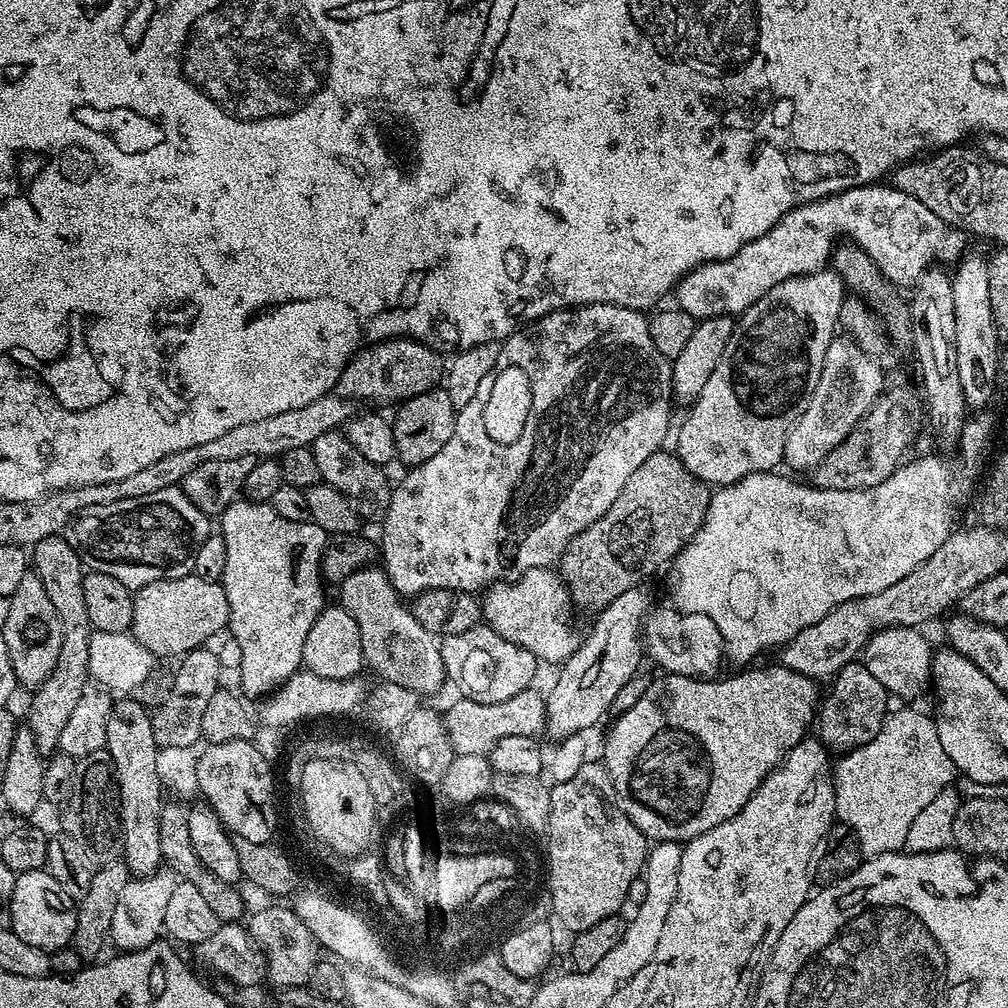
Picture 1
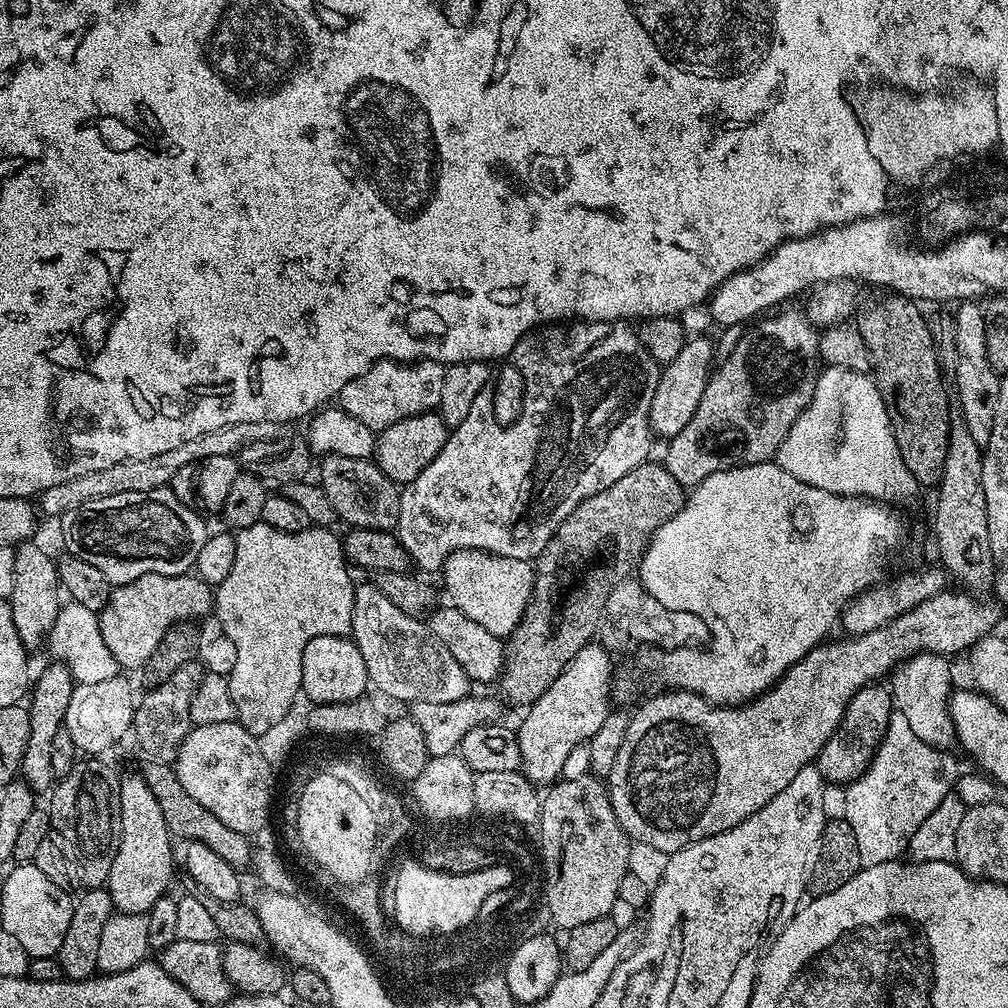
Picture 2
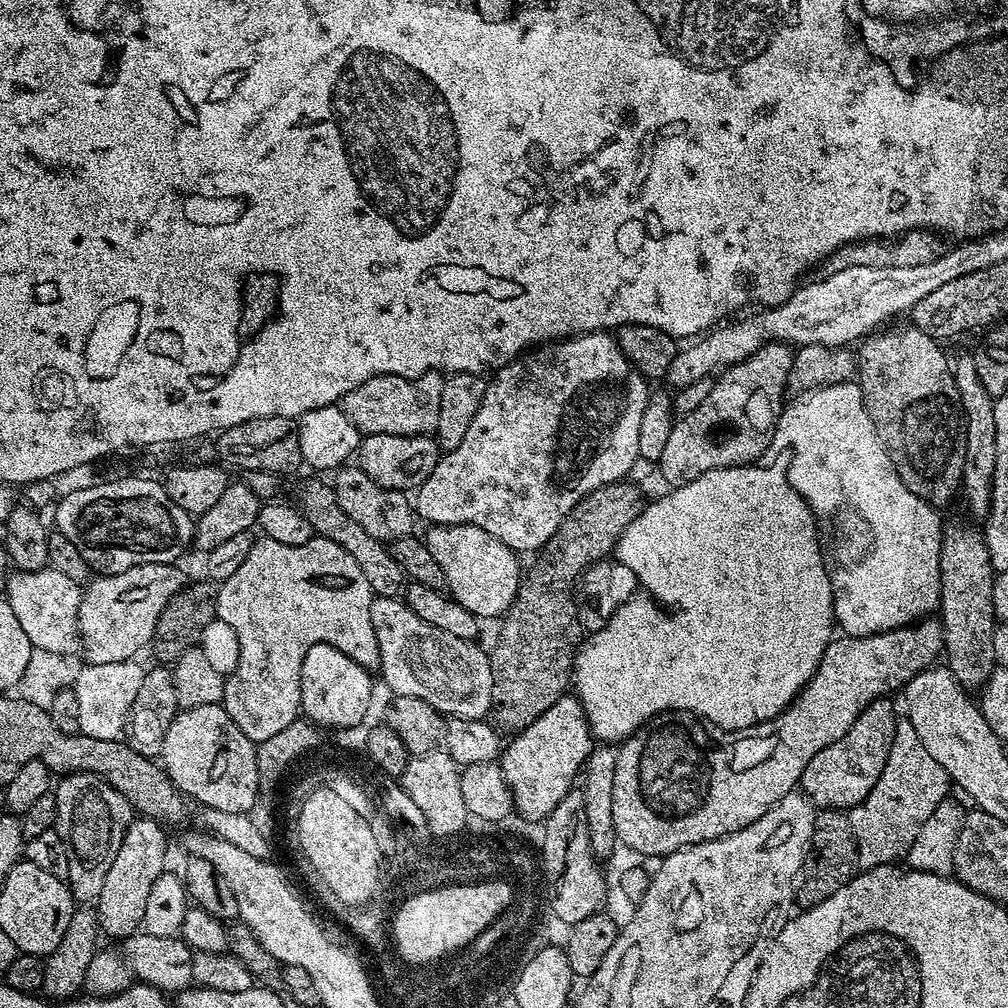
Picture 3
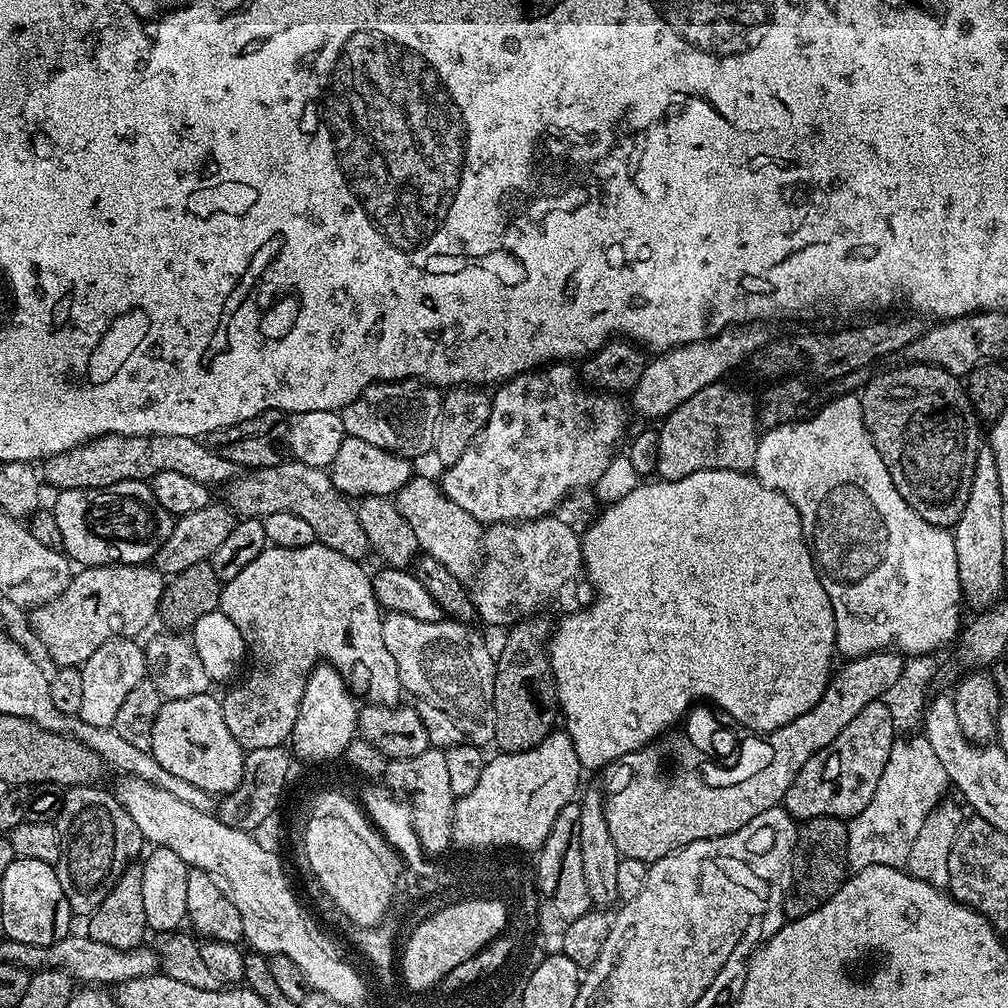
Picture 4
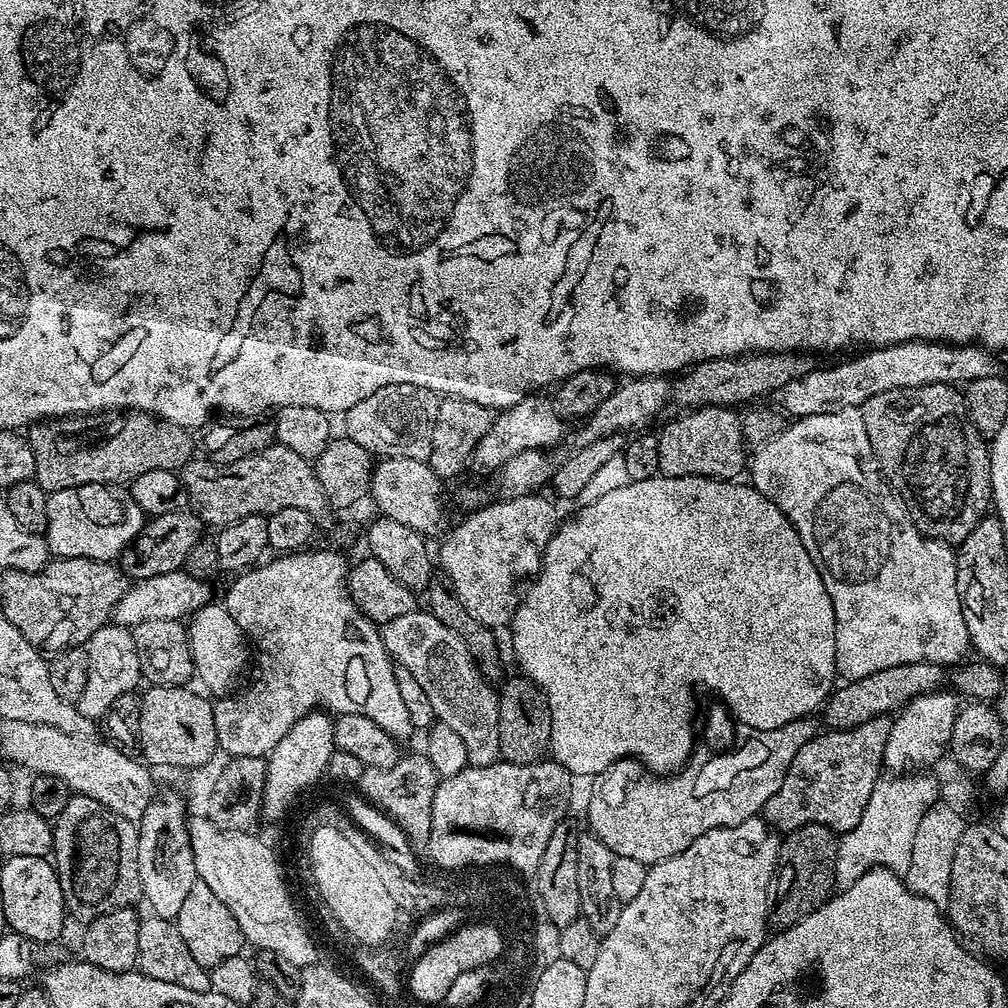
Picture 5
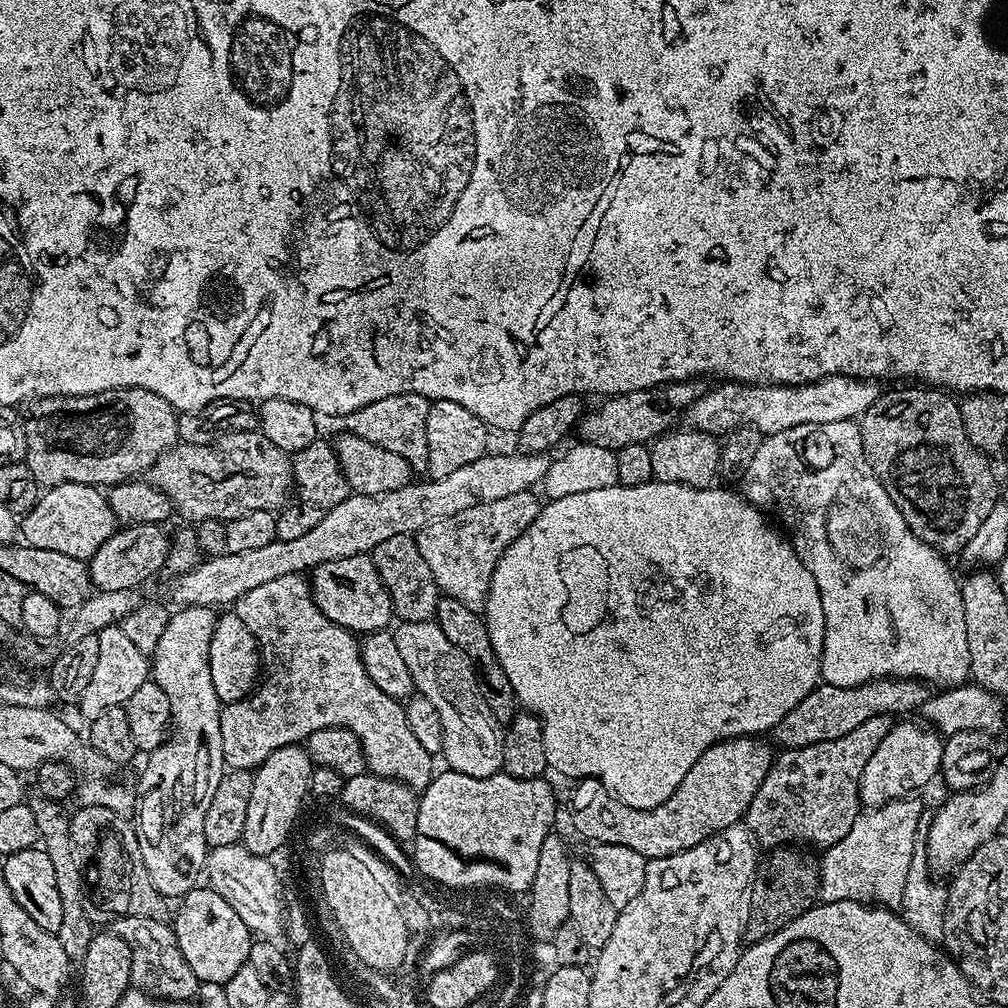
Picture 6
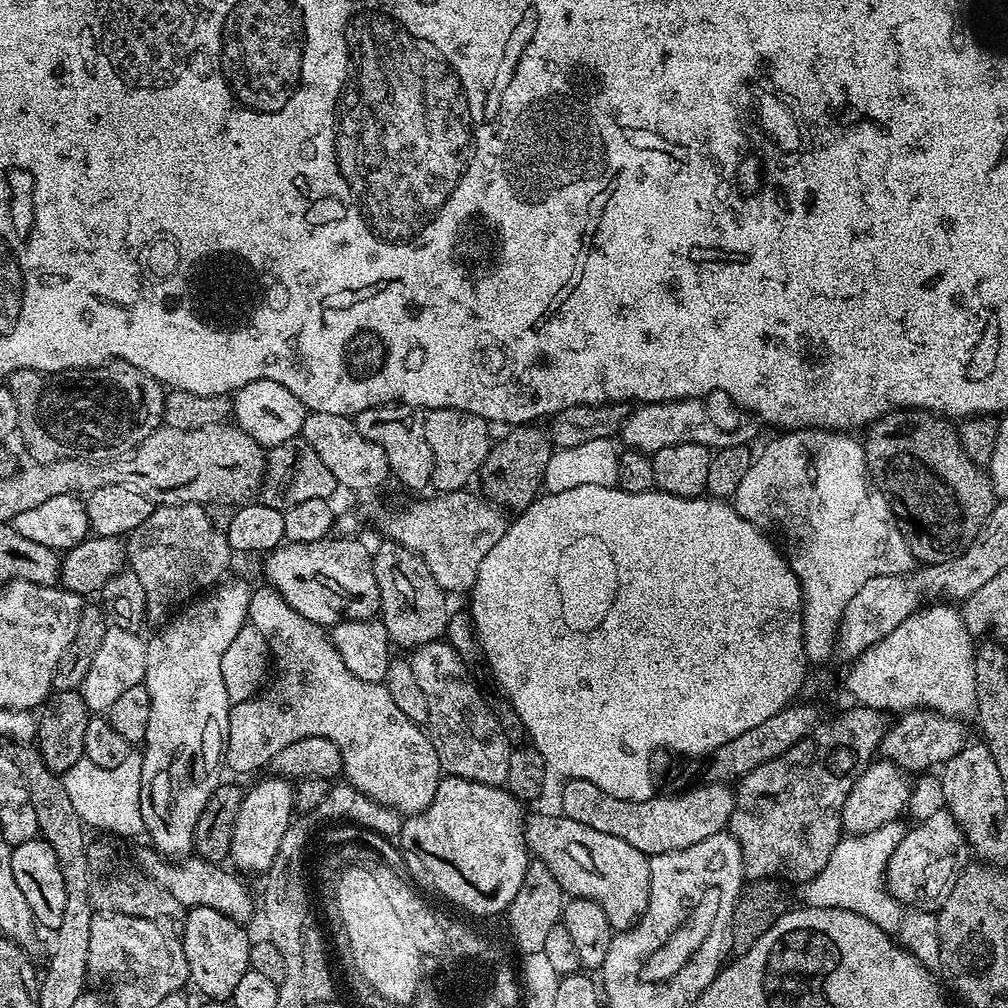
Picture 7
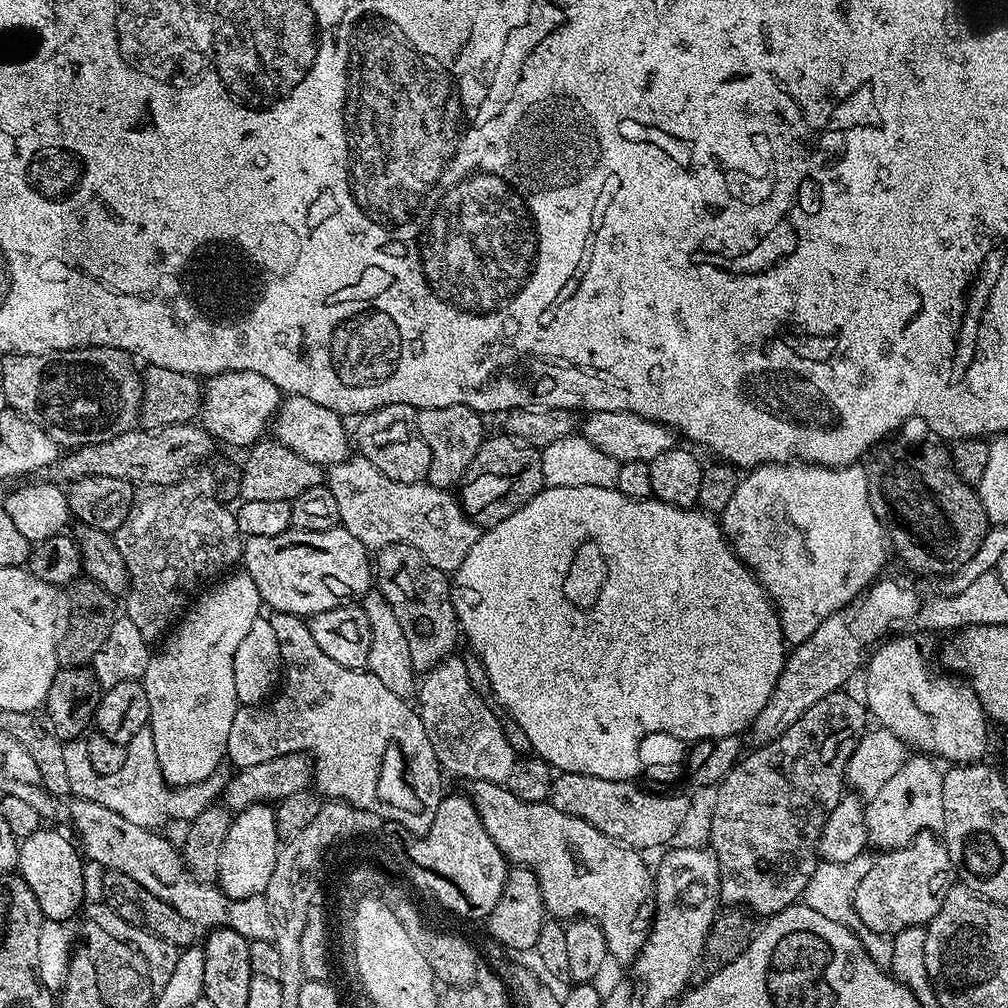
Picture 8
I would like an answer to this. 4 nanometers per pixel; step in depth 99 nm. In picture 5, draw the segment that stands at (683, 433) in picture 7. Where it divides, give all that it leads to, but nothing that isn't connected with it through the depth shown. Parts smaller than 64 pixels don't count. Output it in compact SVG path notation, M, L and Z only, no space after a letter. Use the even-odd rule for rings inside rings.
M907 340L902 344L888 344L882 348L861 352L864 352L861 356L856 356L845 364L834 364L830 368L816 366L802 378L786 382L786 386L782 386L774 393L774 399L777 400L775 403L792 418L830 414L847 408L859 408L870 398L874 398L874 394L882 394L886 390L917 388L931 384L964 386L969 380L986 378L994 372L993 353L979 344Z

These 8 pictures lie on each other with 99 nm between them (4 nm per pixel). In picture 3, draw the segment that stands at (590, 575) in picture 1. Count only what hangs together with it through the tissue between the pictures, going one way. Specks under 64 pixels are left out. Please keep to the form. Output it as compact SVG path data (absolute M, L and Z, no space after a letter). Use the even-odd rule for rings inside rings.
M617 482L604 484L598 490L581 498L578 506L574 506L574 510L570 510L570 514L566 514L566 518L560 523L555 534L544 543L543 548L539 549L532 569L529 572L527 569L523 573L520 589L516 592L516 597L512 599L508 611L499 621L501 624L500 629L496 632L496 641L493 642L492 648L490 647L488 652L490 678L492 679L490 716L495 727L501 733L521 732L569 691L576 650L582 643L582 618L579 609L576 610L576 602L572 598L572 583L575 580L577 583L581 574L588 571L589 565L613 555L620 535L640 513L642 507L640 491L641 489L631 482Z

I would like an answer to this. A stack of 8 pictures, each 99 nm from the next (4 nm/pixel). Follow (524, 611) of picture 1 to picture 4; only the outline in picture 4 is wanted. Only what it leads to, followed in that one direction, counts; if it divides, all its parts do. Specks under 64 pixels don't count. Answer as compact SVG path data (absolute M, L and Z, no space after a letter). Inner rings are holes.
M413 475L402 485L394 499L402 518L410 522L410 530L414 530L414 538L418 538L423 555L438 558L438 562L442 562L442 566L446 566L454 578L465 582L471 581L479 573L485 529L479 520L466 514L462 506L454 506L435 479Z

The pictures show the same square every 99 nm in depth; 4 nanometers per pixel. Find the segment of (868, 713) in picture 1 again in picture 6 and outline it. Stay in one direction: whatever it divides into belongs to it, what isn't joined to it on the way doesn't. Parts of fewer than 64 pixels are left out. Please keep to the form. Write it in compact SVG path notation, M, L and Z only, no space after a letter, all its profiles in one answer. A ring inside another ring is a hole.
M875 716L843 738L781 751L744 814L743 823L757 845L764 850L785 846L827 850L842 842L862 811L862 770L866 770L866 762L878 750L878 742L890 734L893 723L891 716Z

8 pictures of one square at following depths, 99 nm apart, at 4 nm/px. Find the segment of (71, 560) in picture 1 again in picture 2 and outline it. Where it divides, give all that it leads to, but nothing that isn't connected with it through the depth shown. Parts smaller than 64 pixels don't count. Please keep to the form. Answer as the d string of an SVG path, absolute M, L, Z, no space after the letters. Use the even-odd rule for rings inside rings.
M52 662L52 665L41 674L35 677L30 688L30 700L32 704L27 705L30 714L30 738L26 742L26 750L22 754L19 775L31 786L32 791L37 794L47 793L53 787L57 779L54 774L53 754L54 734L58 734L60 727L63 727L66 718L66 706L70 706L70 694L75 690L77 683L72 679L70 670L59 662Z

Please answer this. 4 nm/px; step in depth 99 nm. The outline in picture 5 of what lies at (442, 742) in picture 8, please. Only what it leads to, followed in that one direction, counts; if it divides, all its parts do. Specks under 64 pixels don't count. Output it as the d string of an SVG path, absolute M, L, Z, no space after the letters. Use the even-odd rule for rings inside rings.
M417 610L410 614L402 614L402 618L394 618L394 622L383 625L382 635L388 655L399 667L410 670L418 686L426 690L426 698L430 698L430 706L434 710L439 723L450 726L450 730L458 733L458 738L466 742L466 754L471 767L481 768L500 760L498 746L498 692L489 681L484 679L478 670L470 650L466 650L464 640L454 630L442 626L438 618L434 618L427 610Z

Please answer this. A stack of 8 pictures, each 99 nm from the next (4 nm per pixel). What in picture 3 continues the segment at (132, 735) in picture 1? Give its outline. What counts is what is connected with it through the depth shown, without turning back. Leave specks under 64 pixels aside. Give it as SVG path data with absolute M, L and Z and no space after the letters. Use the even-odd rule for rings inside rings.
M151 818L133 819L126 830L118 854L107 871L102 892L94 903L100 930L105 937L131 936L140 928L142 914L146 914L146 898L150 898L150 889L166 870L164 855L168 852L168 840L163 831L165 829L160 821Z

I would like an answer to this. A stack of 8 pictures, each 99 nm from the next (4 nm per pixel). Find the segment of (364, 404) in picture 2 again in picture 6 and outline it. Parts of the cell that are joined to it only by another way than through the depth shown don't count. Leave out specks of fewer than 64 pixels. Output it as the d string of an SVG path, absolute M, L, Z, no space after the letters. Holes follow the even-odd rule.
M403 392L390 398L382 398L382 402L370 402L370 406L362 406L362 410L354 410L343 417L343 431L358 434L366 442L374 442L374 446L382 446L382 450L391 450L406 458L413 473L424 474L428 470L428 447L426 446L426 414L430 401L422 394Z

